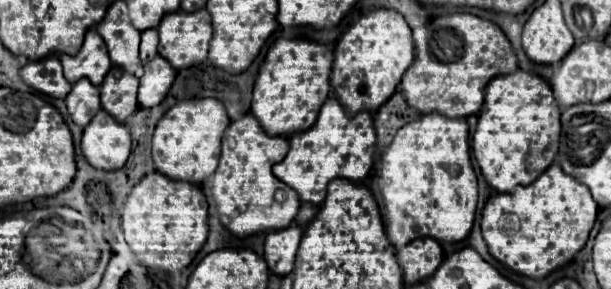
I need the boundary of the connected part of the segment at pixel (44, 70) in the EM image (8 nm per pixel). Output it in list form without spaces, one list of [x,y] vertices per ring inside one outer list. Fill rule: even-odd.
[[[54,56],[38,60],[38,62],[28,62],[20,70],[20,76],[30,88],[52,98],[64,98],[72,88],[68,80],[62,76],[60,60]]]

